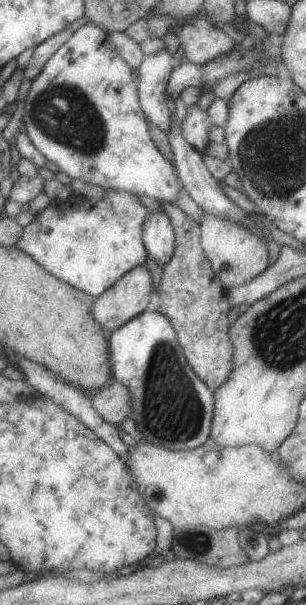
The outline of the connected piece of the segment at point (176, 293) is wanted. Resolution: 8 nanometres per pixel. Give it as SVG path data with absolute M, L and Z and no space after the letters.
M161 202L160 205L172 220L177 233L177 244L172 259L162 267L157 289L158 310L165 313L175 325L190 365L215 392L230 379L235 368L235 346L231 338L234 324L228 319L228 311L233 309L233 305L228 299L228 290L203 248L200 223L196 223L191 216L172 203Z

